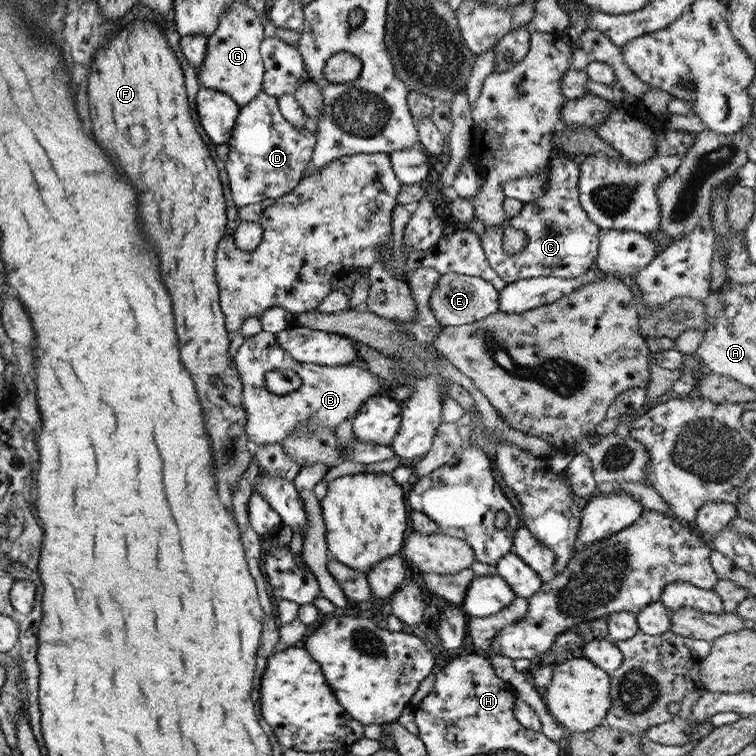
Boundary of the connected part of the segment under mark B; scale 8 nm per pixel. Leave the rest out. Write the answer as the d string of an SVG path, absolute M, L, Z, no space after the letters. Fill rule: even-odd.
M269 331L244 337L235 352L234 367L241 380L241 400L245 411L245 431L249 441L259 443L279 443L293 427L299 424L309 425L310 432L316 432L315 425L329 427L332 432L343 419L352 419L361 407L361 403L369 397L379 395L380 384L377 376L372 374L366 364L349 364L349 366L321 366L305 364L293 360L277 344L275 335ZM290 368L301 379L298 389L281 395L273 394L263 384L262 375L271 370Z

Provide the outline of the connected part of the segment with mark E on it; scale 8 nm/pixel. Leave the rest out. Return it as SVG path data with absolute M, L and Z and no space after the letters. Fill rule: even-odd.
M441 274L430 297L430 308L443 327L459 326L498 312L498 290L477 276Z

